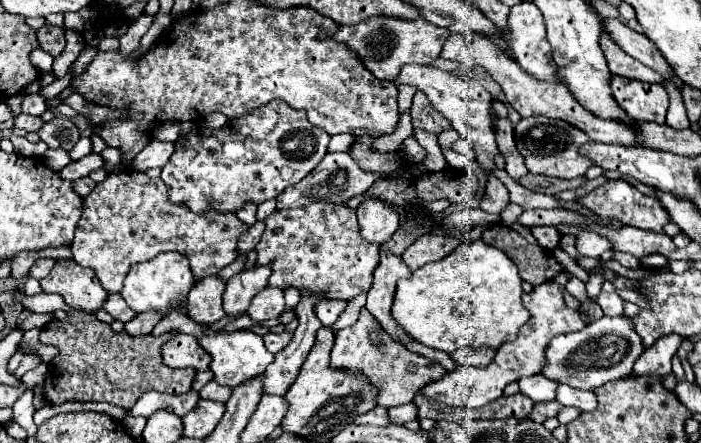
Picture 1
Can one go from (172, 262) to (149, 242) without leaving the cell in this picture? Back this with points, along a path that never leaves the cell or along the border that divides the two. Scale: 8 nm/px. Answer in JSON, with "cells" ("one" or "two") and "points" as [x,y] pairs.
{"cells":"two","points":[[119,293],[122,290],[124,279],[131,266],[134,266],[136,263],[149,261],[160,253],[175,251],[185,255],[188,258],[195,280]]}

